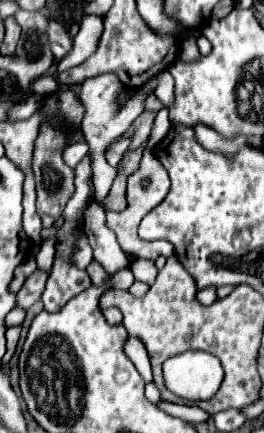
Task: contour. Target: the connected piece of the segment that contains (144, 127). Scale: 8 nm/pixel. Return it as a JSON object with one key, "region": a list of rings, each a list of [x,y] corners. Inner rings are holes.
{"region":[[[144,111],[134,121],[134,126],[136,129],[134,132],[134,139],[132,139],[132,147],[130,147],[130,149],[140,147],[140,145],[147,140],[152,130],[155,116],[156,114],[152,113],[151,111]]]}

